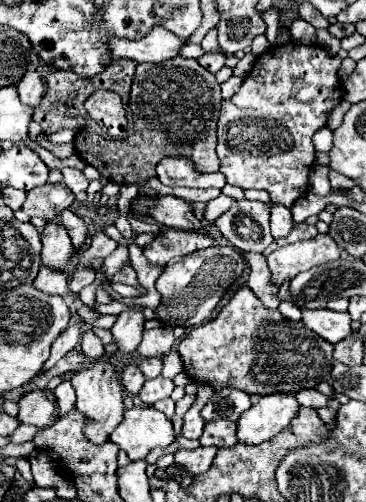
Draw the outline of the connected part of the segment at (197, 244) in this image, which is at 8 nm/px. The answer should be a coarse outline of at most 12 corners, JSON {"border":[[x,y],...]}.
{"border":[[166,228],[144,256],[166,266],[214,244],[212,234]]}

